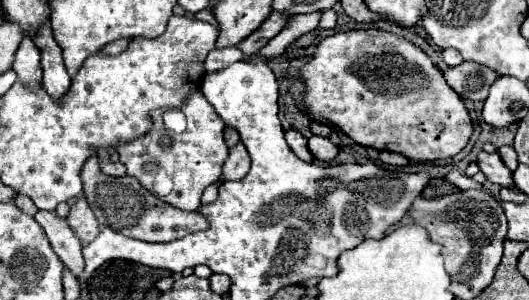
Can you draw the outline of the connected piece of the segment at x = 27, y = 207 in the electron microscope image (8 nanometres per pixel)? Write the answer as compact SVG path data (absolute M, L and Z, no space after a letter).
M18 194L18 196L16 196L16 206L18 206L24 214L30 214L30 216L34 216L34 214L38 212L36 204L34 204L28 196L22 196L22 194Z

